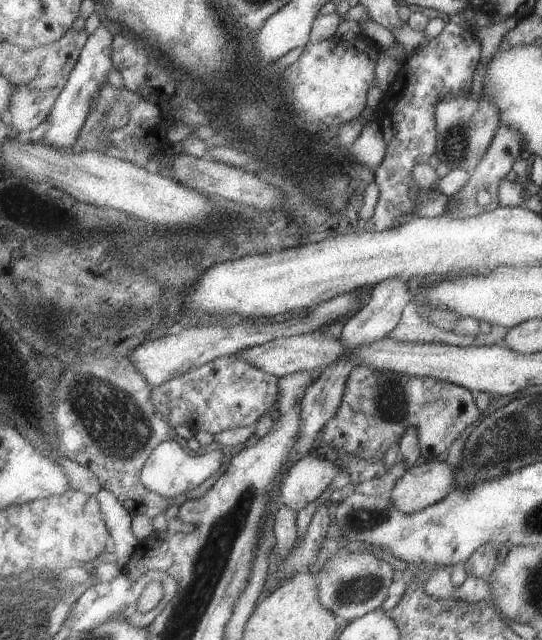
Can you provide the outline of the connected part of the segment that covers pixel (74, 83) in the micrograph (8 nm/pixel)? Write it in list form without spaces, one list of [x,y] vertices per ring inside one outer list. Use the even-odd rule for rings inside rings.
[[[103,26],[90,36],[88,44],[81,54],[81,59],[71,74],[68,86],[64,92],[61,92],[60,98],[55,104],[51,126],[43,139],[45,143],[50,143],[58,148],[72,149],[78,142],[82,129],[93,113],[95,96],[100,94],[104,84],[108,82],[108,74],[116,68],[113,57],[115,36]]]

